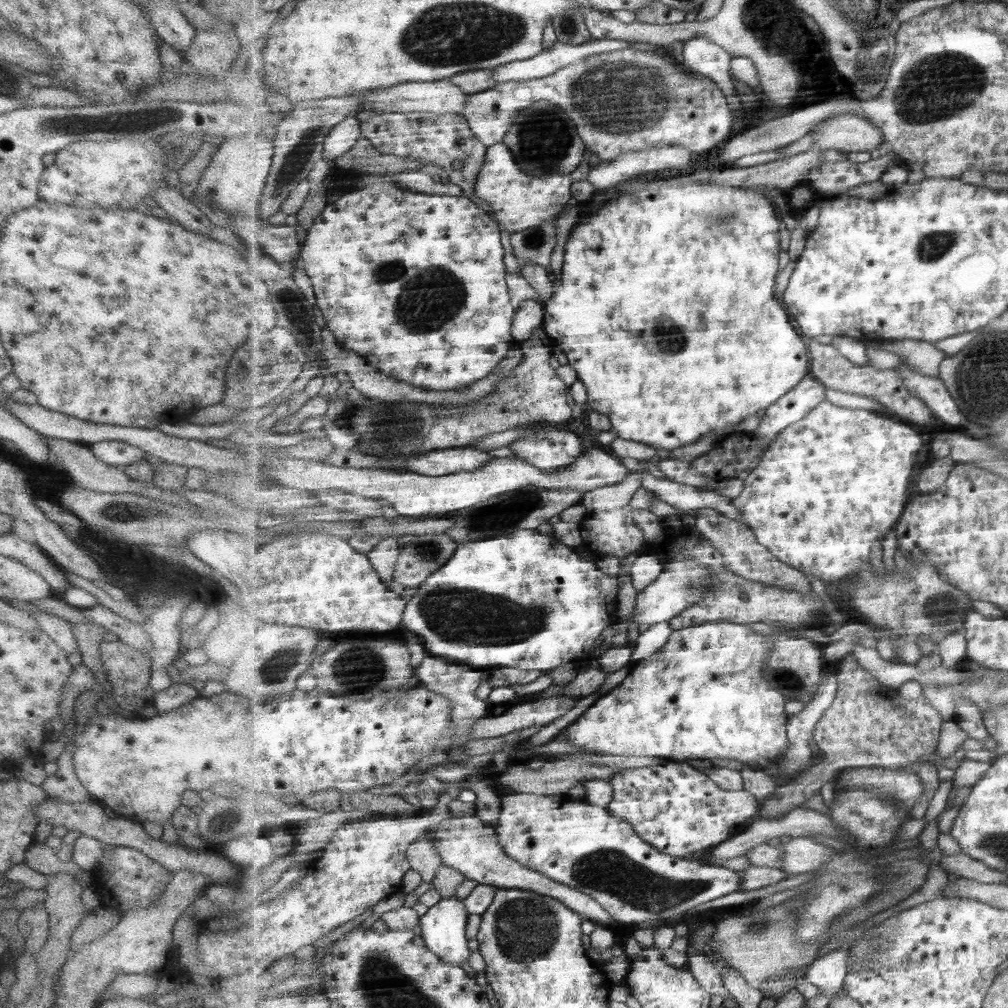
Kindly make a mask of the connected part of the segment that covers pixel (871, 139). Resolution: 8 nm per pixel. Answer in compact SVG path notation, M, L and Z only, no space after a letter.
M843 113L829 117L817 123L809 132L814 136L815 145L821 150L837 150L840 152L871 152L875 148L886 148L884 134L869 119L853 113Z

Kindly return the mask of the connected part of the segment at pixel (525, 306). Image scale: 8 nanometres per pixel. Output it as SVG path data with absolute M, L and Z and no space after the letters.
M529 299L523 301L517 309L515 320L513 320L512 335L519 344L532 337L535 328L543 328L545 319L544 305L541 301Z

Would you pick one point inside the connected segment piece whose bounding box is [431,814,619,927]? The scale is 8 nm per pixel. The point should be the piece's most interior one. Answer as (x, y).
(466, 843)

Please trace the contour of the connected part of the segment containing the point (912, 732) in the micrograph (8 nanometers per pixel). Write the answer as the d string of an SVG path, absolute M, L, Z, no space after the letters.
M854 654L838 662L836 671L839 682L837 699L825 711L815 729L814 740L820 746L821 755L796 781L781 784L777 788L774 796L763 805L758 819L770 821L779 814L789 815L805 800L821 792L824 785L844 769L868 766L907 768L921 756L933 754L935 748L938 748L945 721L939 711L925 699L925 694L913 700L901 698L897 690L881 685L876 676L861 667L860 660Z

